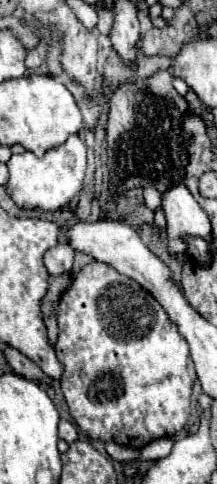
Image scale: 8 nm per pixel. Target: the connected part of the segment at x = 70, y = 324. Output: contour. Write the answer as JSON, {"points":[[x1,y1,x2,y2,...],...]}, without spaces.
{"points":[[90,262,74,276,72,286,62,294,56,314,60,334,54,348,64,366,60,378,62,394,74,422,88,438,100,442,112,440,120,446,140,450,158,438,172,438,186,428,192,410,192,384,196,380,190,348,168,320,162,306,148,292,130,278,118,274,112,266]]}

